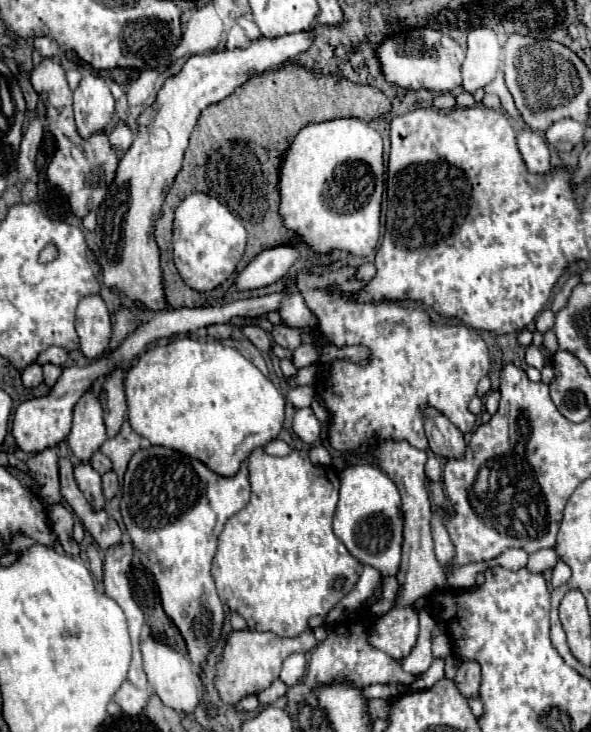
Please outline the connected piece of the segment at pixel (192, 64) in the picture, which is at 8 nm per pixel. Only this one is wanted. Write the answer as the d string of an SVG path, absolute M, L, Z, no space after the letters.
M309 31L277 39L261 37L247 49L193 55L187 59L181 73L165 81L155 103L141 113L139 133L129 151L121 157L115 181L109 187L109 195L97 213L95 243L99 247L97 255L103 269L103 283L109 289L117 289L131 303L141 303L149 311L163 311L167 307L159 247L153 237L153 227L159 219L165 195L171 189L177 171L181 169L183 153L189 145L191 131L201 111L229 97L249 77L279 67L285 59L295 57L309 45Z

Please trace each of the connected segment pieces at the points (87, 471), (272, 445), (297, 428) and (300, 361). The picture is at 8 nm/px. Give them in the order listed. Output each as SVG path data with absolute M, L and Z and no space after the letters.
M77 463L75 479L79 483L79 489L87 497L89 505L93 507L93 511L101 511L105 507L105 497L101 491L101 475L89 463Z
M274 439L264 447L265 452L273 456L286 456L292 451L291 447L283 440Z
M303 407L295 411L293 417L293 431L301 437L301 441L313 445L319 441L319 431L321 431L321 423L315 417L311 407Z
M303 343L303 345L299 345L299 347L295 349L295 353L293 353L293 365L295 365L297 369L307 367L307 365L311 365L311 363L315 363L315 361L319 361L319 351L317 351L315 343Z

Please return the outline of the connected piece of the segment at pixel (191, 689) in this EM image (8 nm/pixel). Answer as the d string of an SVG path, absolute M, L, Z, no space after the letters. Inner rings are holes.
M151 637L141 643L141 653L143 653L143 667L147 673L147 681L153 687L153 691L157 693L157 697L167 707L171 707L179 713L185 713L185 715L193 715L193 711L199 705L199 687L197 687L197 677L191 671L189 659Z

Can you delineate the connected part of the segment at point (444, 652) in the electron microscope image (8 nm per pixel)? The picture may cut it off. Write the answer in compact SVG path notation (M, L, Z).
M445 635L435 637L431 649L433 649L433 657L441 657L441 659L445 659L447 655L451 655L451 643L449 643L449 639L447 639Z

